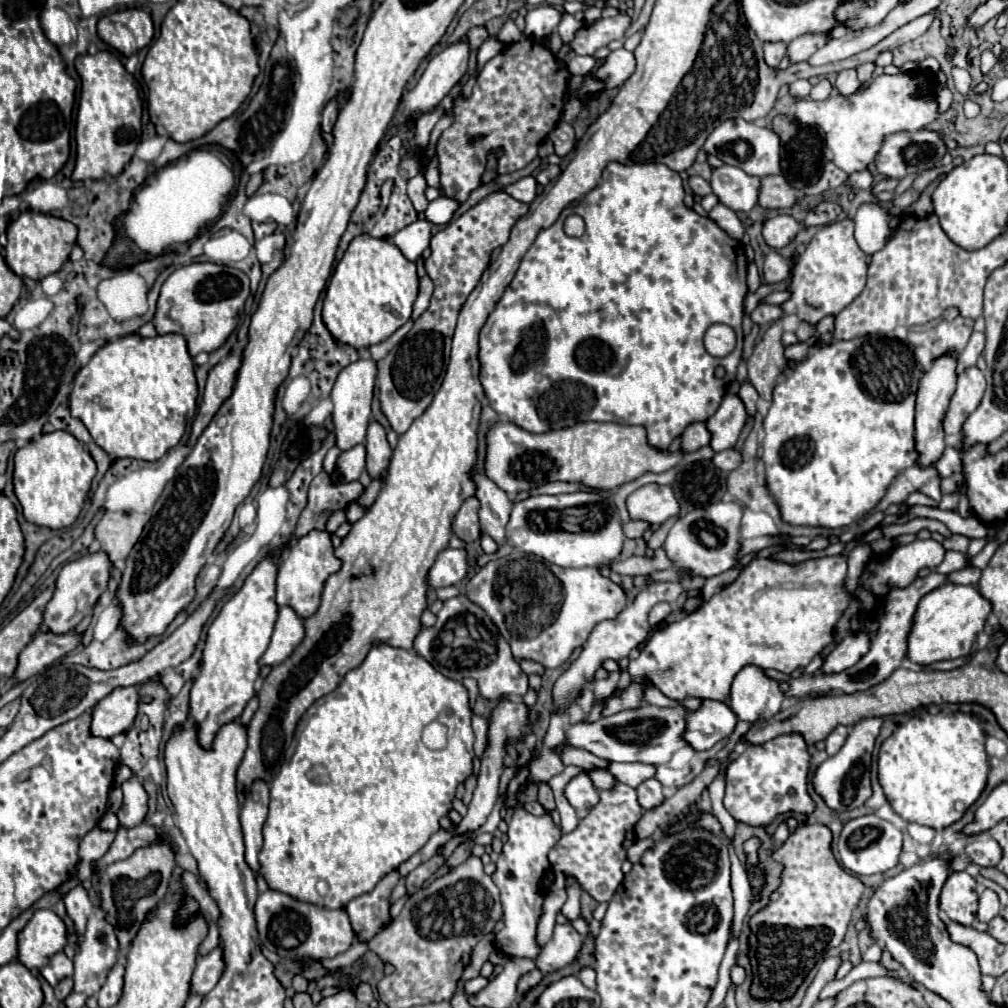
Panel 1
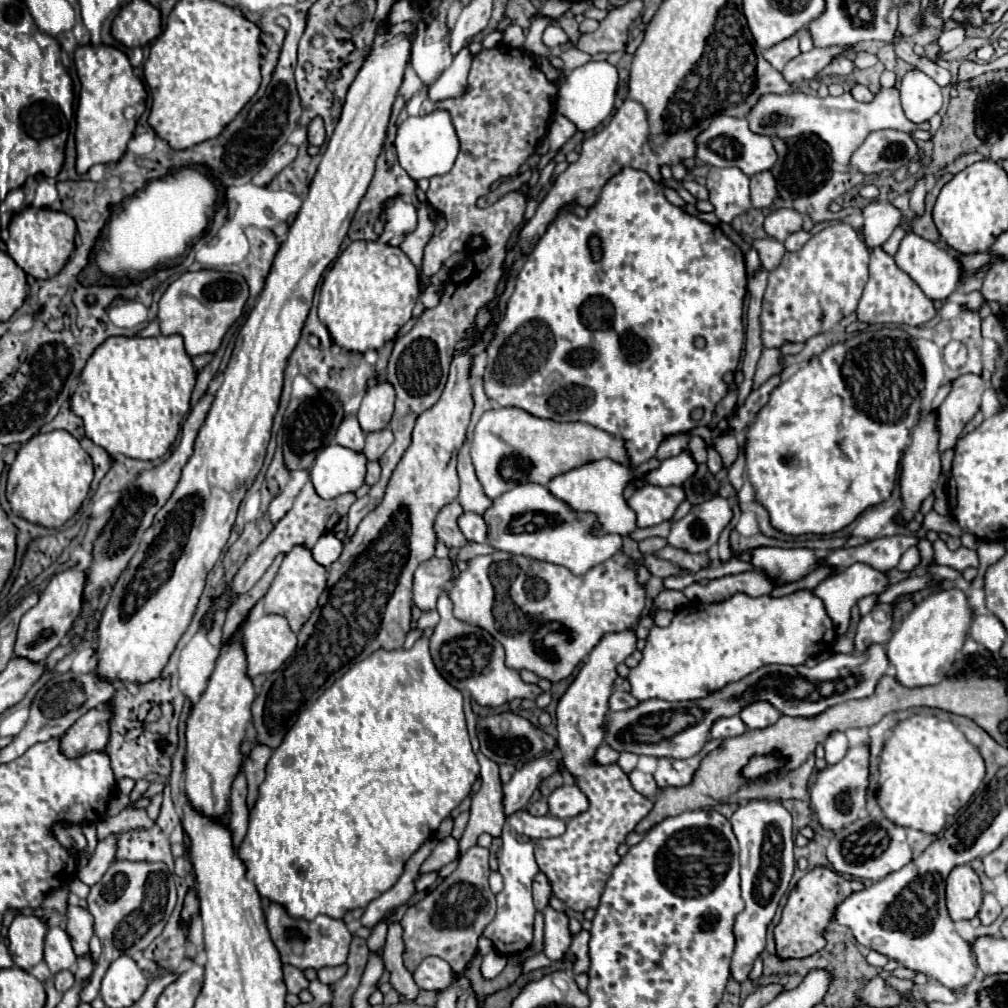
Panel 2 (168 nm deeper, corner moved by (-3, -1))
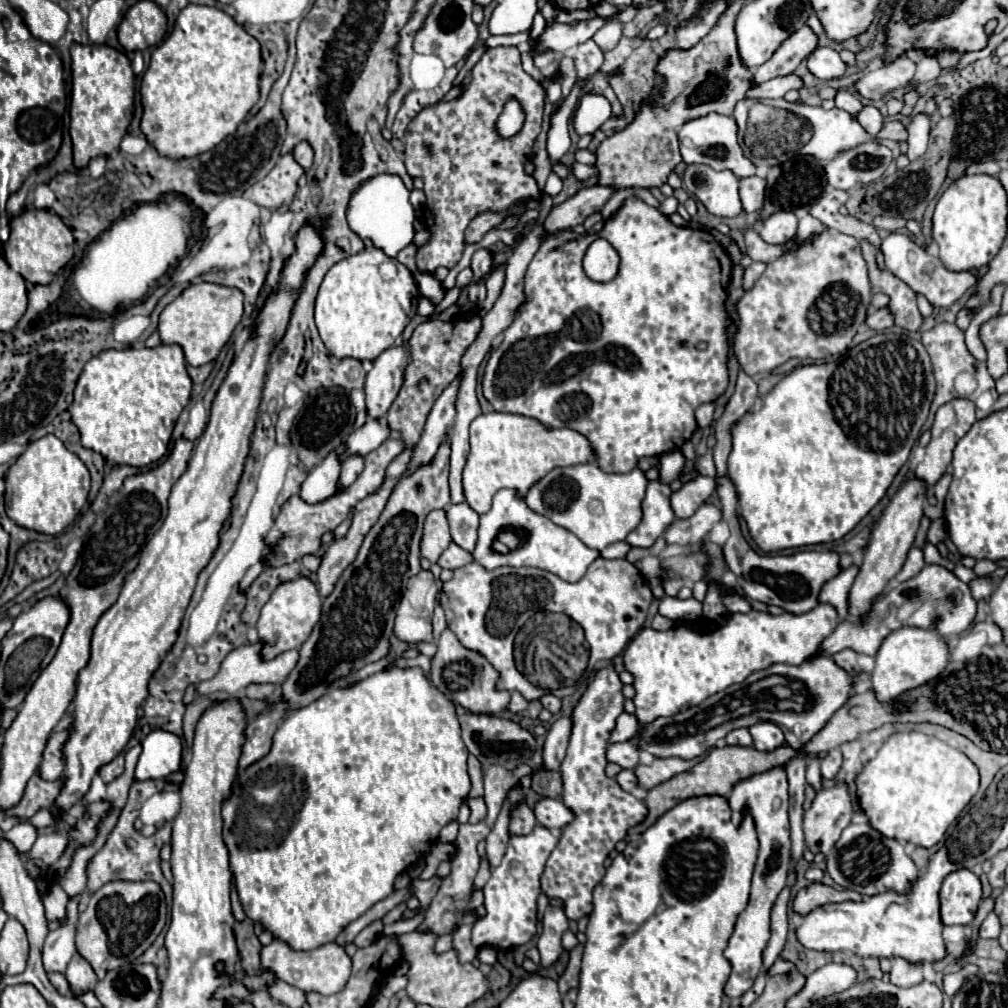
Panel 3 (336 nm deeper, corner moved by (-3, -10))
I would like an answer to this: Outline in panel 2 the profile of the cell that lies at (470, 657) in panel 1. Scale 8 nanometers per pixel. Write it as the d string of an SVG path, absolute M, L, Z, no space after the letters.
M442 593L438 597L436 609L440 613L440 623L434 627L434 633L430 637L430 653L438 673L452 687L460 691L468 691L472 699L488 707L500 707L504 703L510 703L512 699L536 699L542 693L540 687L520 681L518 673L504 665L506 653L490 633L486 633L484 629L478 629L478 625L458 621L452 615L454 603L450 601L448 593Z

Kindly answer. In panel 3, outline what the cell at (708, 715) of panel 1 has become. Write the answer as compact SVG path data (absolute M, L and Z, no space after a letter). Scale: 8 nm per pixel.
M738 728L726 736L726 742L728 746L752 746L752 736L746 728Z

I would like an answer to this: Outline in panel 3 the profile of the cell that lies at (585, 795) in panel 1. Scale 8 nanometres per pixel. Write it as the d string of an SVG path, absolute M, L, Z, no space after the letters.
M542 798L534 806L536 822L548 830L562 830L574 820L574 814L562 804L560 798Z

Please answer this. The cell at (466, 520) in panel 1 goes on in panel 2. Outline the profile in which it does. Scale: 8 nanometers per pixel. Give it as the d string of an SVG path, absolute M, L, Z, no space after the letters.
M452 501L450 505L446 505L442 511L440 511L440 515L438 515L438 519L436 519L436 525L434 525L434 529L436 529L436 535L438 535L438 539L442 541L442 543L446 543L448 547L464 547L466 543L468 543L468 539L464 537L464 533L460 531L460 527L458 527L458 517L464 513L464 509L462 509L462 505L458 505L458 501Z

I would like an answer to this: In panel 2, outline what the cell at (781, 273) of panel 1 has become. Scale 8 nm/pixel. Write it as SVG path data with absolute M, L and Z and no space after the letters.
M756 239L752 243L752 247L758 251L760 261L762 261L762 267L766 271L774 271L780 265L784 253L786 253L784 245L778 243L776 239Z

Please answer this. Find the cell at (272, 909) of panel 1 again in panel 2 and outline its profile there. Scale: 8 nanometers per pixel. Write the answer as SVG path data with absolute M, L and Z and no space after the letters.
M270 903L270 907L266 909L266 925L270 931L272 943L276 945L278 953L280 953L282 963L294 965L302 971L308 967L322 969L322 967L334 967L334 965L346 963L352 933L348 931L348 927L342 919L332 919L328 915L318 915L314 921L296 919L292 915L288 915L288 911L282 905Z

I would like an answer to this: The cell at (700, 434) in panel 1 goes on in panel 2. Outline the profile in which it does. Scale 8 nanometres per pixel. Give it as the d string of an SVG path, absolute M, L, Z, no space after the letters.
M678 433L674 437L668 437L660 447L658 447L658 459L668 459L668 457L676 457L684 451L688 451L688 433Z

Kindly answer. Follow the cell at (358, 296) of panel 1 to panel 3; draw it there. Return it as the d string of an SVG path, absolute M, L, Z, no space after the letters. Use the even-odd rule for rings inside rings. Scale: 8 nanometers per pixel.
M378 248L362 250L354 256L348 256L340 262L336 262L324 276L322 286L316 296L316 326L320 332L320 338L328 352L336 358L356 358L356 360L374 360L378 354L382 354L386 348L394 346L396 340L402 336L406 324L414 318L418 306L418 286L414 282L412 272L400 264L398 260L388 258ZM384 262L394 262L396 276L384 278L380 274L380 266Z

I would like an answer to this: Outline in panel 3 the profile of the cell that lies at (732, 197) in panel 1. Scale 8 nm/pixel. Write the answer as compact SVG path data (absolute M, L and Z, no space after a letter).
M688 164L682 174L682 184L714 216L738 216L742 212L738 196L740 182L730 170L716 172L706 164Z

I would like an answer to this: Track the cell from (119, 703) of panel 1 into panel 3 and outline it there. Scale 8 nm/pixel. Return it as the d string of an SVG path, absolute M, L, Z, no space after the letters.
M58 730L50 734L46 748L42 752L42 762L38 766L38 774L42 780L58 780L64 770L64 756L62 756L62 742L66 742L68 732Z

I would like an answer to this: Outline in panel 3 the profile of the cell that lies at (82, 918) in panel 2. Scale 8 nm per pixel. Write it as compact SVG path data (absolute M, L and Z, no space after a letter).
M74 954L74 958L70 960L70 966L66 968L64 976L70 982L72 992L76 992L76 994L90 992L94 988L96 980L98 980L92 966L80 954Z

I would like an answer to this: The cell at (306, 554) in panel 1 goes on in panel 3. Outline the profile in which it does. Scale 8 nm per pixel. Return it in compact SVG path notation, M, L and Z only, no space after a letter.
M302 576L298 580L280 584L274 590L272 598L264 604L264 608L260 612L260 620L256 624L258 642L262 642L262 646L264 646L264 650L260 650L262 660L272 660L274 656L278 656L286 650L300 648L320 618L320 604L322 604L322 598L318 594L318 588L308 578Z

